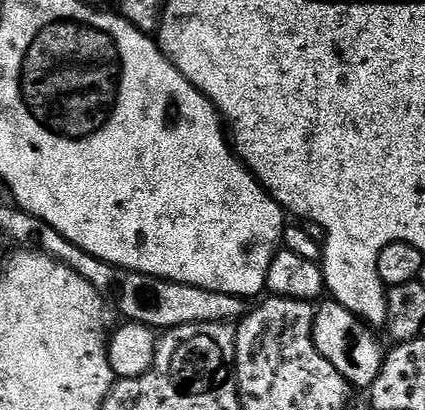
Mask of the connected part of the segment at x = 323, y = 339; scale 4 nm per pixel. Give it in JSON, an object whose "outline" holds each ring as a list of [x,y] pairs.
{"outline":[[[336,301],[328,302],[322,302],[322,307],[318,306],[313,313],[313,340],[319,353],[327,357],[327,361],[331,361],[331,365],[335,365],[335,369],[339,369],[341,376],[354,388],[372,388],[386,357],[386,352],[381,351],[381,343],[377,340],[378,332],[358,315],[351,313],[351,309]]]}

